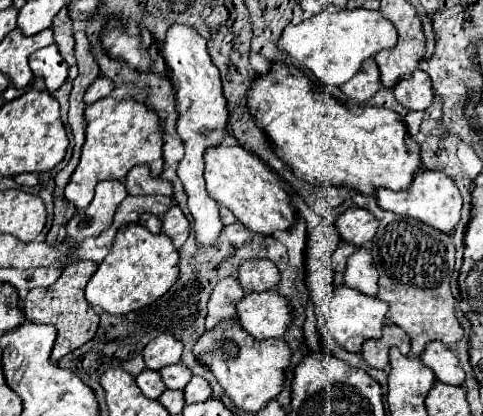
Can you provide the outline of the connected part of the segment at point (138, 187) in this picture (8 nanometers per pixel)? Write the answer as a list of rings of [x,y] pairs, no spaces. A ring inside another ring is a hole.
[[[147,165],[133,167],[125,177],[125,187],[129,195],[165,195],[169,197],[173,193],[173,185],[169,181],[151,177]]]

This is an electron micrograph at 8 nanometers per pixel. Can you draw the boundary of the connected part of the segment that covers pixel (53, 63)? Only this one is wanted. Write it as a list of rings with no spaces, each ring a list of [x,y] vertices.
[[[57,45],[51,47],[43,47],[39,51],[35,51],[29,59],[29,65],[33,69],[33,77],[41,77],[45,81],[47,91],[55,91],[59,89],[65,79],[67,79],[67,71],[69,65],[65,63],[65,59],[59,55]]]

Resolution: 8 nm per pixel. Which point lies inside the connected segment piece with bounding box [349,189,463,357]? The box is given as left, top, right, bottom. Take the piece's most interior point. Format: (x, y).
(415, 261)

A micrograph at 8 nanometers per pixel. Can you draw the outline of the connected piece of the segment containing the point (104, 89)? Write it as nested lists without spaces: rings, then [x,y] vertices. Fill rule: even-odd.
[[[99,77],[99,79],[87,89],[87,93],[85,93],[85,103],[87,103],[87,105],[93,105],[95,101],[107,97],[107,95],[113,91],[113,87],[115,87],[115,85],[113,85],[111,79]]]

